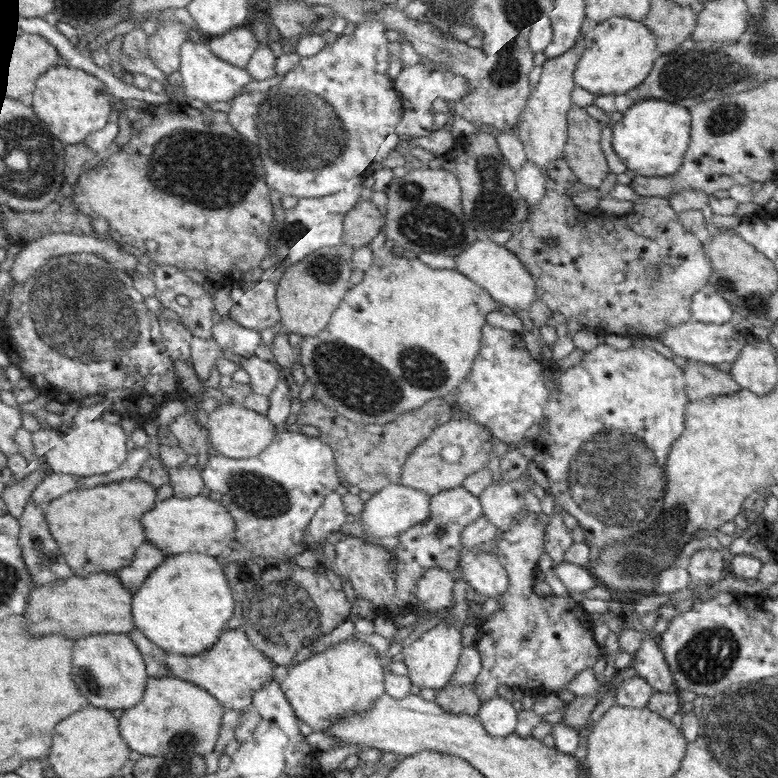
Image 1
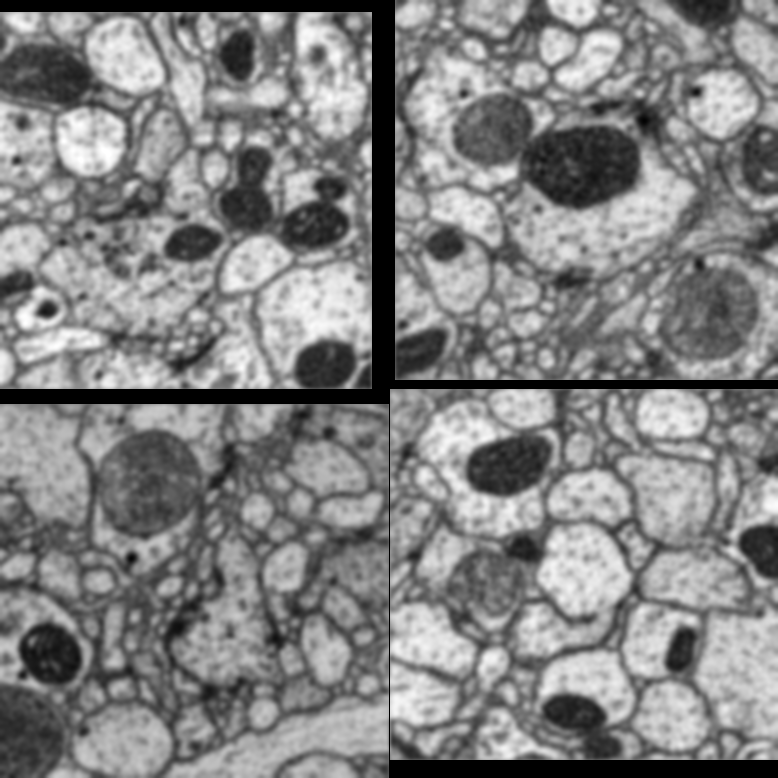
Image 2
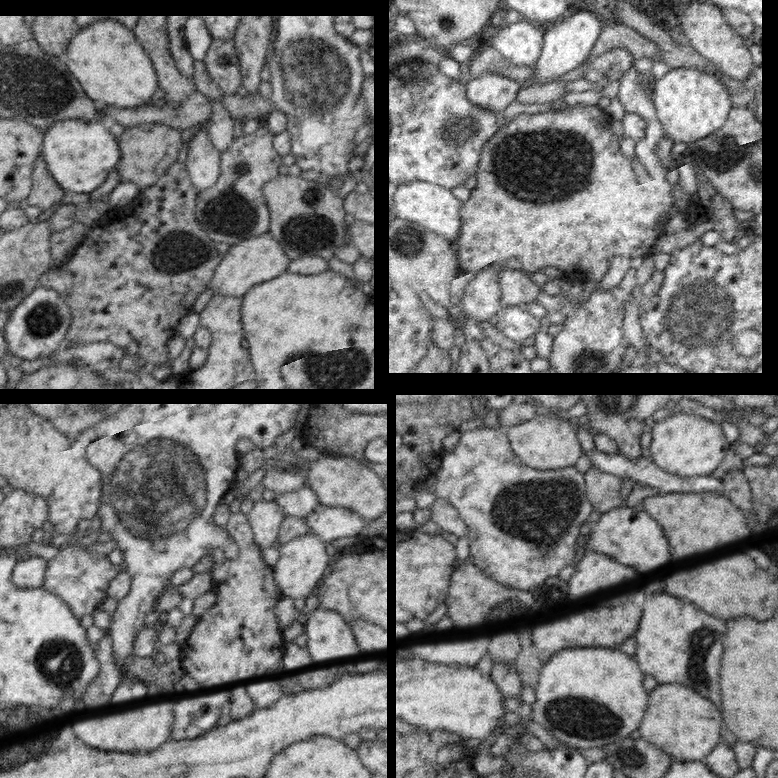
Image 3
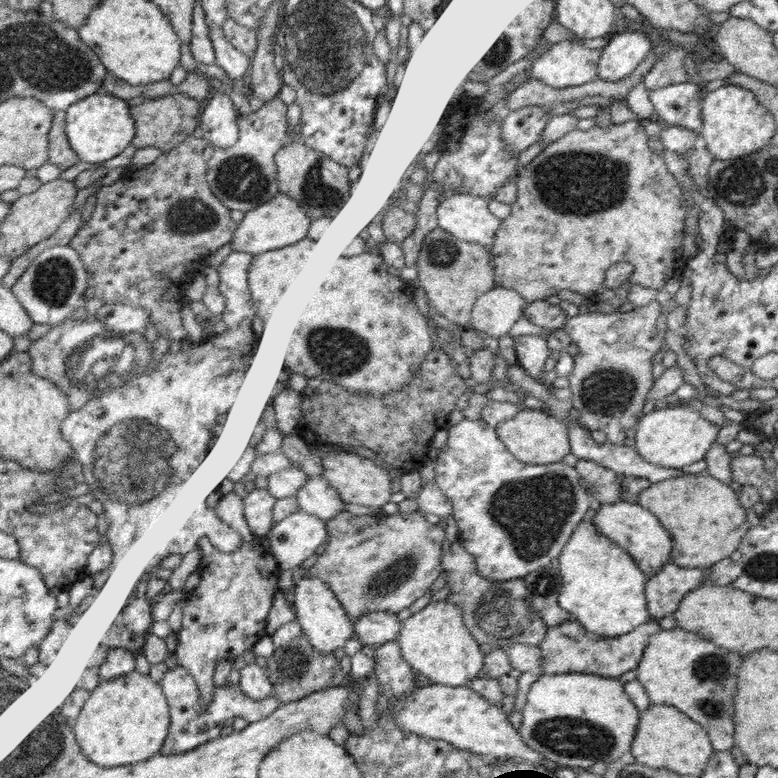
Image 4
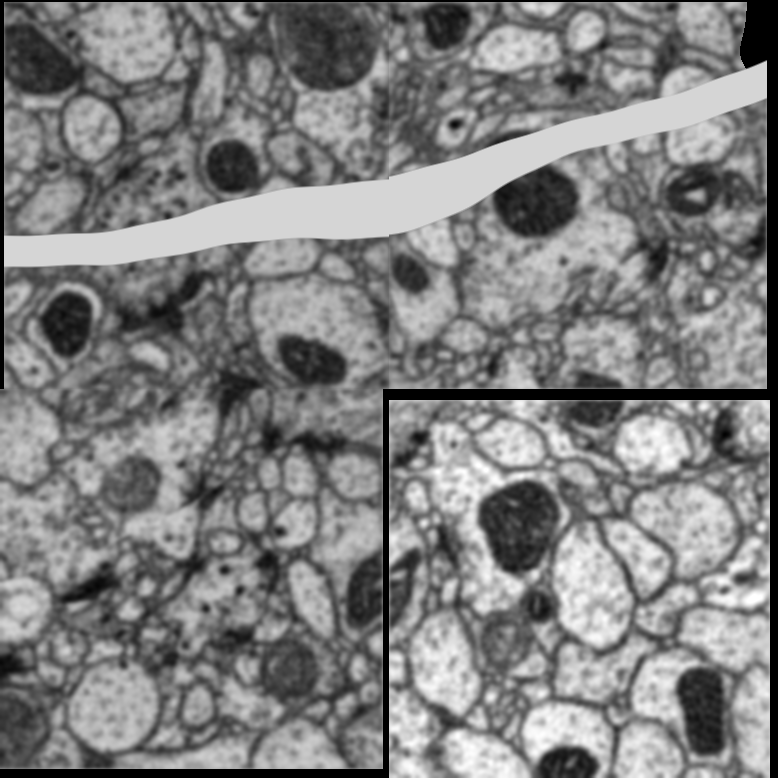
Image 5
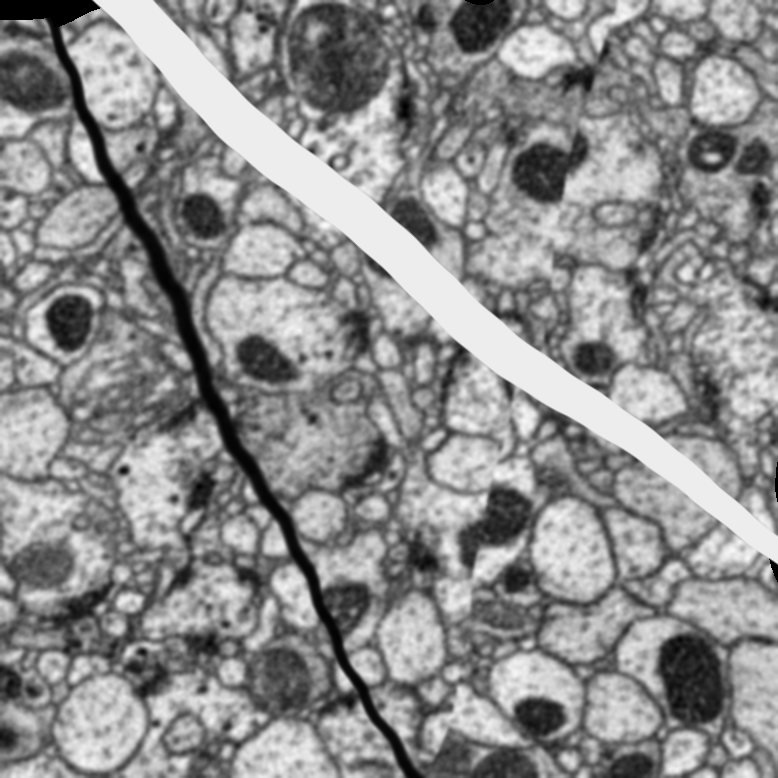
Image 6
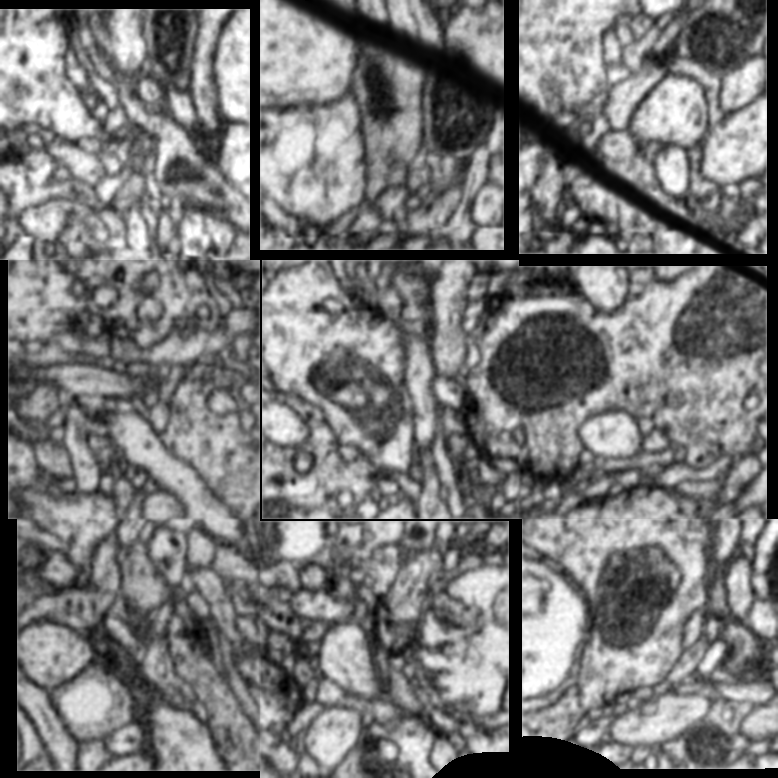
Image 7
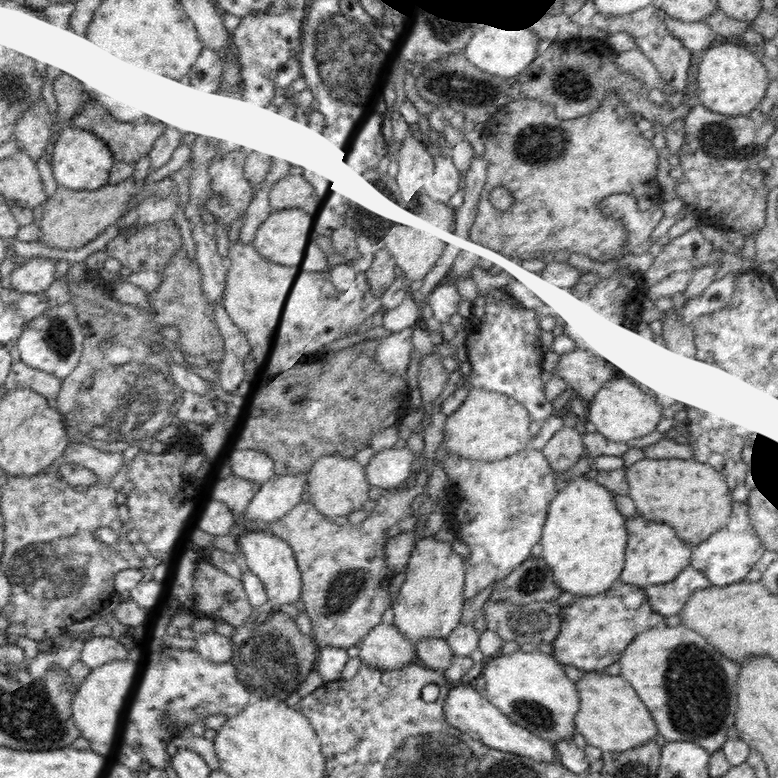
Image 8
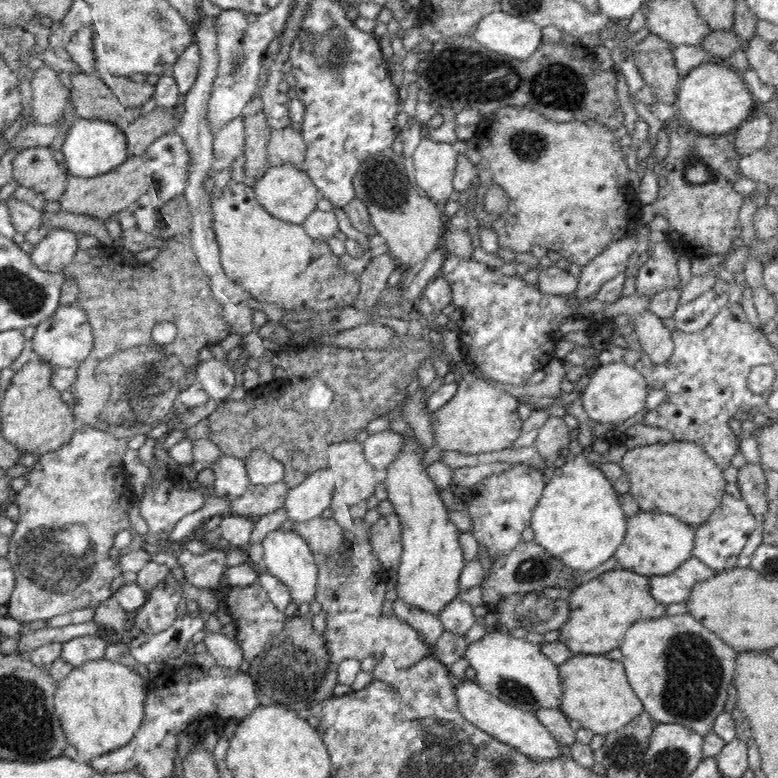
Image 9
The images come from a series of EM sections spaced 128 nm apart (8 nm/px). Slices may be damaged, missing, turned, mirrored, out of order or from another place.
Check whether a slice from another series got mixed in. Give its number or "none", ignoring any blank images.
7

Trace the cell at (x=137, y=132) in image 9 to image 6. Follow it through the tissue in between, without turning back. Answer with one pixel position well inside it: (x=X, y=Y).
(x=72, y=223)

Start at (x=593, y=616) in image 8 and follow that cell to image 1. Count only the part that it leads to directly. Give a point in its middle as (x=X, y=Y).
(x=233, y=670)

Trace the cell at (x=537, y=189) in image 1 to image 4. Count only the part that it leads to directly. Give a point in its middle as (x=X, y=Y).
(x=219, y=120)

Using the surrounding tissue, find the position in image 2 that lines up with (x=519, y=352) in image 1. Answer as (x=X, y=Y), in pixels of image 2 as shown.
(x=228, y=353)

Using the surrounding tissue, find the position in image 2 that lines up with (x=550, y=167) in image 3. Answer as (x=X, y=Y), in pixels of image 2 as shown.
(x=583, y=164)

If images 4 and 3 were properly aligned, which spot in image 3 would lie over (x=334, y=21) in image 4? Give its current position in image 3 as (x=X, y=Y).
(x=321, y=53)

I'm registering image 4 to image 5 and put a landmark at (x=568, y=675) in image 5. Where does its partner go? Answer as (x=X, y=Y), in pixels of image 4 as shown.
(x=572, y=647)

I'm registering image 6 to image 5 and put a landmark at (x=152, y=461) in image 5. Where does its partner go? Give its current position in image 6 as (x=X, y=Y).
(x=164, y=463)

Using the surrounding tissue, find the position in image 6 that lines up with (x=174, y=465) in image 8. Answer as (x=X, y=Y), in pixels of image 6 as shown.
(x=173, y=453)

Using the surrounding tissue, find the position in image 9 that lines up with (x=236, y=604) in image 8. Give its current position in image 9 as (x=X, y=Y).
(x=259, y=616)

